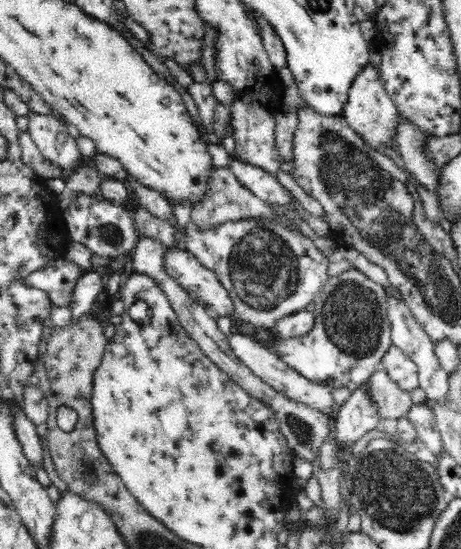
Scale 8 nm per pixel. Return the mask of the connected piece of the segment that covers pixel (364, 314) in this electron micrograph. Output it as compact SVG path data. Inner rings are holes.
M348 269L342 275L336 277L328 277L326 283L318 293L318 297L314 299L316 306L312 314L315 318L313 329L303 337L290 338L282 340L276 337L272 331L271 338L266 341L265 347L271 352L279 355L284 361L296 368L298 373L312 380L332 382L336 387L334 389L334 400L338 407L342 407L352 393L358 387L365 387L364 384L371 378L371 375L380 369L381 359L387 354L387 351L393 345L392 325L388 320L388 296L386 289L378 283L374 283L358 269Z

